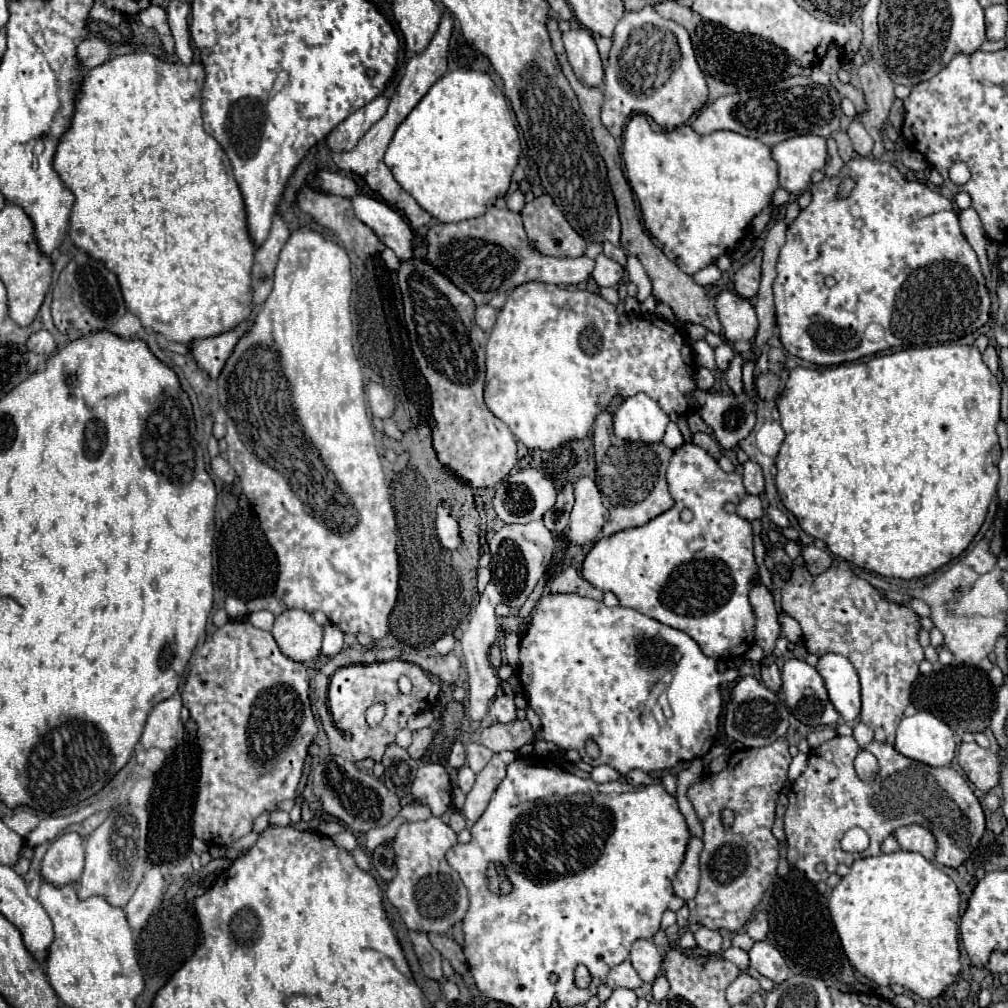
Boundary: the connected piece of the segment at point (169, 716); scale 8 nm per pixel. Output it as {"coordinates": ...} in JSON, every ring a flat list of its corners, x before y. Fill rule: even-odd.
{"coordinates":[[171,697,155,705,153,711,149,713,147,725,141,735,143,749,151,749,151,747,157,747,163,751,173,749,177,733,181,731,179,713,181,713,181,699,177,697]]}

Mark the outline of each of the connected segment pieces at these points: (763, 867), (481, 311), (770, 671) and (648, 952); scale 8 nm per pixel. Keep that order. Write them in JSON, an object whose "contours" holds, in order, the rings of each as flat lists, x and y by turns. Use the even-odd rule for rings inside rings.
{"contours":[[[781,737,765,747,735,751,723,771,706,774,689,787,687,797,699,821,703,821,703,851,699,855,701,881,697,895,687,901,689,923,699,923,707,929,739,931,749,921,777,873,779,841,773,837,771,825,779,791,787,781,789,763,789,743,787,737],[723,809,735,813,731,827,723,827]],[[489,305,477,307,475,323,477,323,485,333,491,333,491,329,493,329,495,321,497,321,497,309,493,309,493,307,489,307]],[[775,663,769,665,769,667,761,665,761,681,765,683,765,687,769,687,775,693,781,689,781,673,779,673]],[[641,939,631,947,631,963,645,983,653,983,661,971,663,951,653,941]]]}

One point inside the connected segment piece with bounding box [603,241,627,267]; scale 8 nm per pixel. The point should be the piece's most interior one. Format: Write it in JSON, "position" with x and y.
{"position":[617,254]}

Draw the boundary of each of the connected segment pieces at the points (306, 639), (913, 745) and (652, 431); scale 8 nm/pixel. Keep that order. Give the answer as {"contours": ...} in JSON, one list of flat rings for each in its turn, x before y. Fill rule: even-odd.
{"contours":[[[289,609,277,615,271,635,275,637,281,653,293,661,307,663,321,653,323,627,319,627,307,611]],[[919,711,913,717,905,717,897,727,895,749,915,761,931,767,951,765,955,757,953,731,935,715]],[[645,393,627,397,613,417,615,435,625,441,661,443,669,417]]]}

